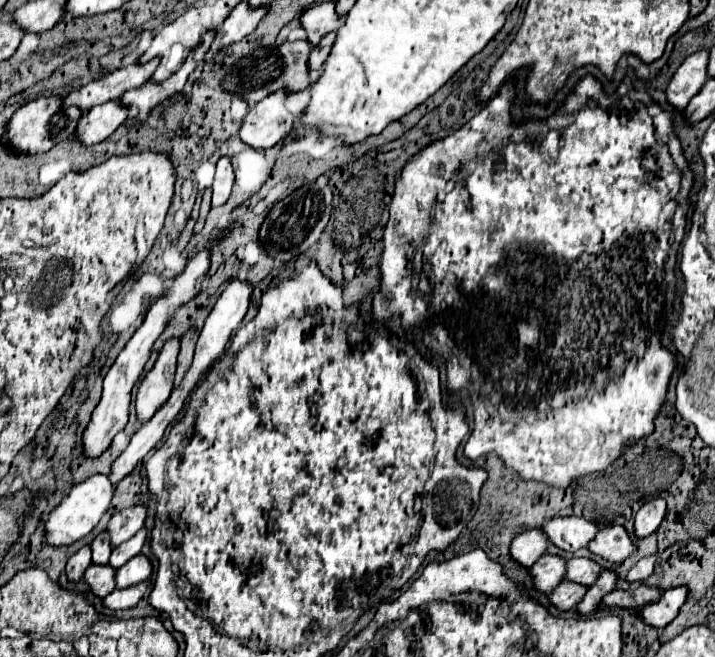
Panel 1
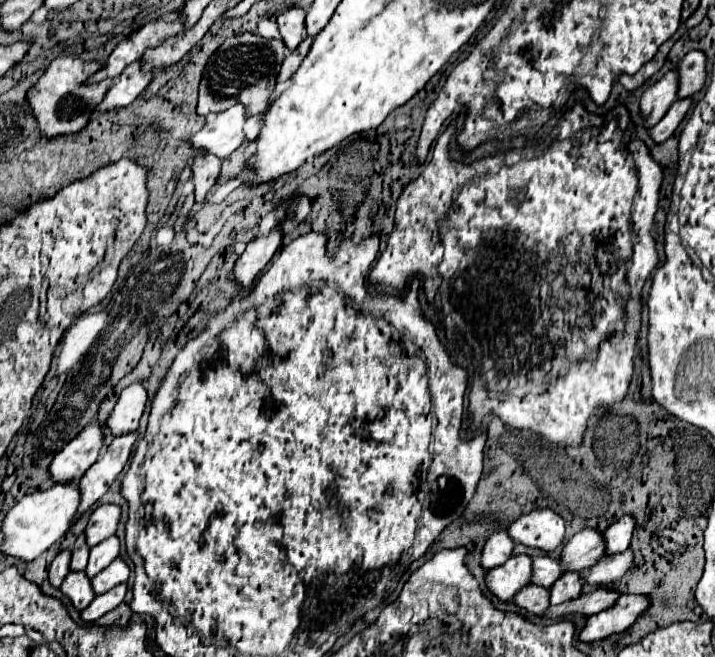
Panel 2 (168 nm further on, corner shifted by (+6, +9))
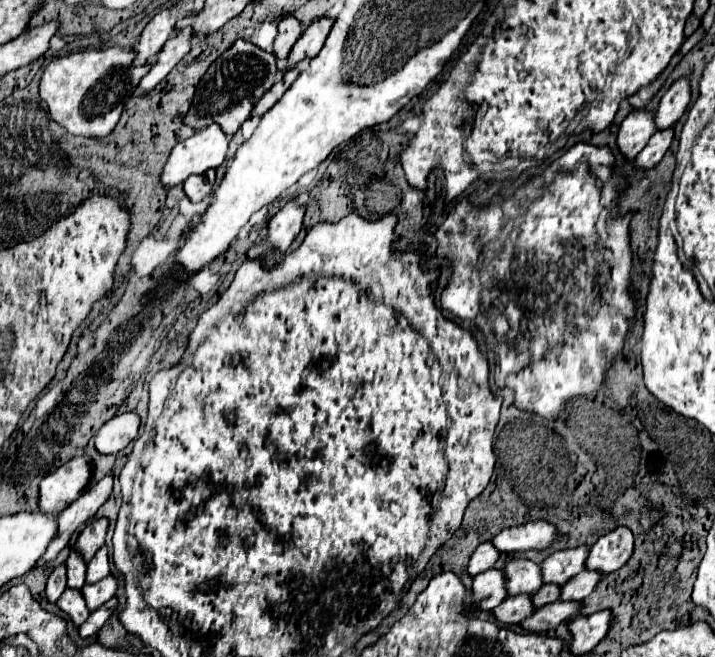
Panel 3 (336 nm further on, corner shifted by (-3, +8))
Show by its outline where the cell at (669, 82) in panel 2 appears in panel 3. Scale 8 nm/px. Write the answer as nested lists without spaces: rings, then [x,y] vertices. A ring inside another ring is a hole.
[[[633,110],[623,122],[617,144],[627,158],[635,158],[655,134],[655,110]]]

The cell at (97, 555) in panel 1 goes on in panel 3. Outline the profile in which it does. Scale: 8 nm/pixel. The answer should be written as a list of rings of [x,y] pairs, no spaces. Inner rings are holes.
[[[73,550],[65,564],[67,564],[67,586],[81,588],[85,584],[85,572],[87,572],[87,564],[83,562],[83,556]]]

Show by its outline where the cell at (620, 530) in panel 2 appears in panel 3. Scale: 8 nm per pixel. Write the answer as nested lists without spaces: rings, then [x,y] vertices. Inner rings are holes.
[[[617,526],[591,546],[587,568],[601,570],[605,574],[619,570],[631,558],[633,542],[633,532],[627,526]]]

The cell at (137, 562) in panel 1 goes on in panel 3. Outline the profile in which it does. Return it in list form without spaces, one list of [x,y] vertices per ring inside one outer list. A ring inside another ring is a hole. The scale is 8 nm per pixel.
[[[107,576],[95,584],[85,584],[83,586],[83,596],[87,602],[87,608],[93,612],[99,606],[103,606],[107,600],[111,600],[115,596],[119,588],[119,580],[115,576]]]

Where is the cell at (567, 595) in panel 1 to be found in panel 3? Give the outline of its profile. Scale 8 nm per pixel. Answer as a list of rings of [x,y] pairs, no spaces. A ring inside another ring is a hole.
[[[519,594],[519,596],[509,596],[499,604],[493,614],[499,622],[503,624],[521,624],[525,618],[529,618],[535,612],[535,606],[531,602],[529,594]]]

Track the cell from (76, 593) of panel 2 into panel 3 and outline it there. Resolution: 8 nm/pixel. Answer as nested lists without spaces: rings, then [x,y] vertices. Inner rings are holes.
[[[67,588],[63,592],[63,596],[57,600],[57,606],[63,612],[67,612],[77,626],[81,626],[83,620],[89,616],[89,610],[87,610],[85,598],[83,598],[83,592],[81,590],[75,590],[75,588]]]

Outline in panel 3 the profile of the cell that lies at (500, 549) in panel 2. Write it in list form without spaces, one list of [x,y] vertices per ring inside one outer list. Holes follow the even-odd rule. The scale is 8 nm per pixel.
[[[483,542],[483,544],[473,552],[473,556],[471,556],[471,560],[469,560],[469,568],[467,568],[469,574],[471,574],[471,576],[477,576],[479,572],[493,568],[495,562],[499,560],[499,556],[501,556],[501,552],[495,550],[493,542]]]

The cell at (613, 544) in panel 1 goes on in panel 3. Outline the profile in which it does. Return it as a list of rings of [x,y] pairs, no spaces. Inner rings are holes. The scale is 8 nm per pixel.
[[[577,546],[567,548],[561,552],[553,552],[547,560],[543,560],[543,582],[545,584],[559,584],[567,582],[567,578],[573,578],[579,572],[587,570],[587,550],[589,546]]]

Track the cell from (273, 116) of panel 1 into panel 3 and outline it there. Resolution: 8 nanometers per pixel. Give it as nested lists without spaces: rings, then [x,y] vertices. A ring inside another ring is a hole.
[[[211,124],[195,136],[179,142],[163,168],[161,182],[165,186],[175,186],[185,182],[191,174],[203,174],[209,168],[217,168],[223,164],[229,148],[229,136],[223,134],[219,124]]]

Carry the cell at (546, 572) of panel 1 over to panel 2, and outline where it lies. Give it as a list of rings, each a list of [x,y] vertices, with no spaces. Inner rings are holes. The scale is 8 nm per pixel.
[[[516,555],[510,557],[504,565],[486,571],[488,591],[498,597],[498,601],[510,601],[518,589],[528,585],[530,561],[532,559],[528,555]]]

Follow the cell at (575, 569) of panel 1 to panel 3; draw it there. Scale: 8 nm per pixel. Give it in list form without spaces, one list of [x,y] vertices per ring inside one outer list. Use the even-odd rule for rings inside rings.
[[[513,558],[505,564],[507,574],[507,590],[509,596],[517,594],[535,594],[543,586],[543,574],[539,574],[539,564],[525,560],[525,558]]]

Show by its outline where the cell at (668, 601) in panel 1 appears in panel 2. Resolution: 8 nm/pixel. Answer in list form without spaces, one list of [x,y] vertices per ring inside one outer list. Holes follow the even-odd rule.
[[[622,595],[616,599],[616,603],[596,615],[590,615],[586,619],[586,625],[582,627],[578,639],[580,641],[600,641],[612,633],[626,631],[638,617],[638,613],[644,613],[648,605],[648,597],[634,597],[634,595]]]

